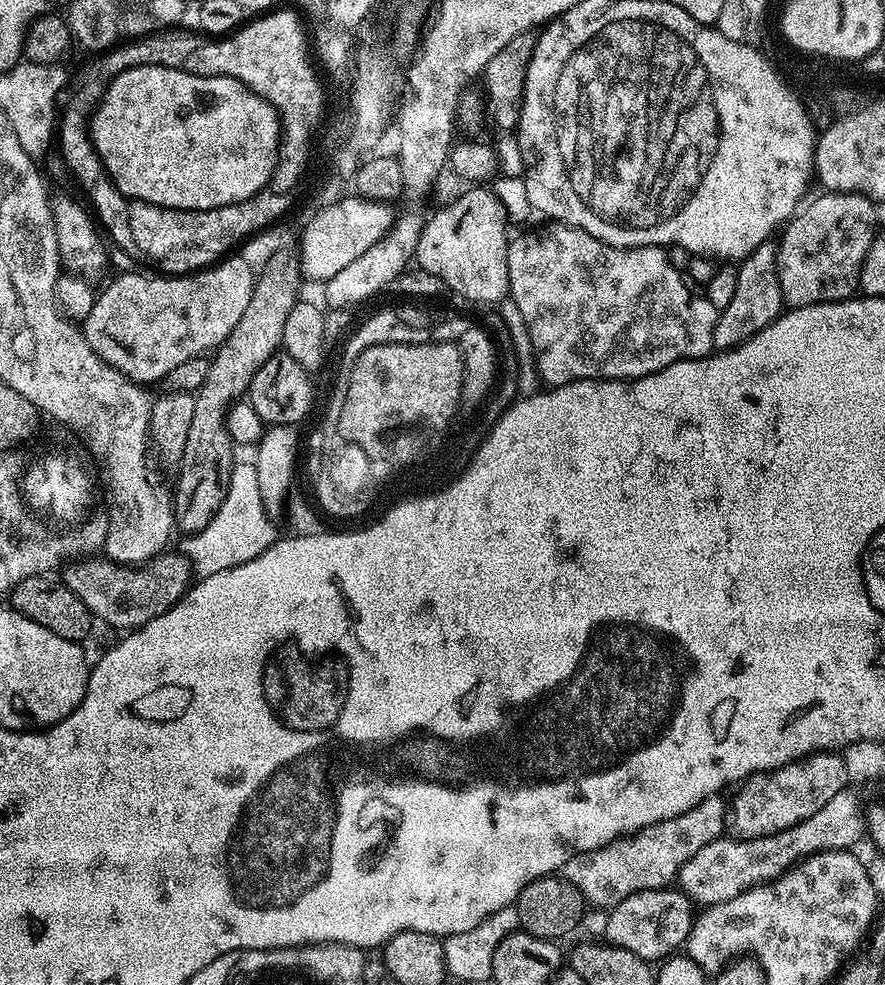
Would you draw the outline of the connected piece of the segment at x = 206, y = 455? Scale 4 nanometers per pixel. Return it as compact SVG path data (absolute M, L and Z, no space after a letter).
M281 254L272 260L264 272L263 281L254 288L250 306L244 317L223 344L215 349L208 366L204 385L195 393L196 409L186 434L186 446L182 457L184 473L180 476L180 490L174 494L179 527L185 533L201 532L220 512L228 493L232 469L238 463L237 449L228 432L230 409L249 391L251 380L259 368L276 352L281 351L286 318L301 295L296 283L302 280L297 254Z

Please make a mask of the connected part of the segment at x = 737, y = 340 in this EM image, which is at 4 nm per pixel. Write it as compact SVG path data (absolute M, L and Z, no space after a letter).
M769 242L758 246L747 258L739 261L736 270L738 287L734 290L734 298L730 298L730 306L719 309L714 326L714 338L712 339L713 349L736 348L781 316L785 303L778 282L776 250L777 245Z

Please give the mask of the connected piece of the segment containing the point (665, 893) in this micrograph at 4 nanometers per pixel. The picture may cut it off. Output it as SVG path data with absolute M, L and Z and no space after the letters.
M669 886L630 894L630 898L618 902L618 906L611 909L607 916L603 936L607 943L630 950L643 960L663 962L687 945L694 919L694 905L683 892Z

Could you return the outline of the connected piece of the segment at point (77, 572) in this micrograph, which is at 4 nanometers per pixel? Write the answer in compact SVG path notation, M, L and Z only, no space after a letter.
M165 550L143 566L125 566L107 558L84 560L68 568L66 583L86 604L97 621L105 620L112 628L135 630L166 614L186 595L194 583L194 564L183 551Z

